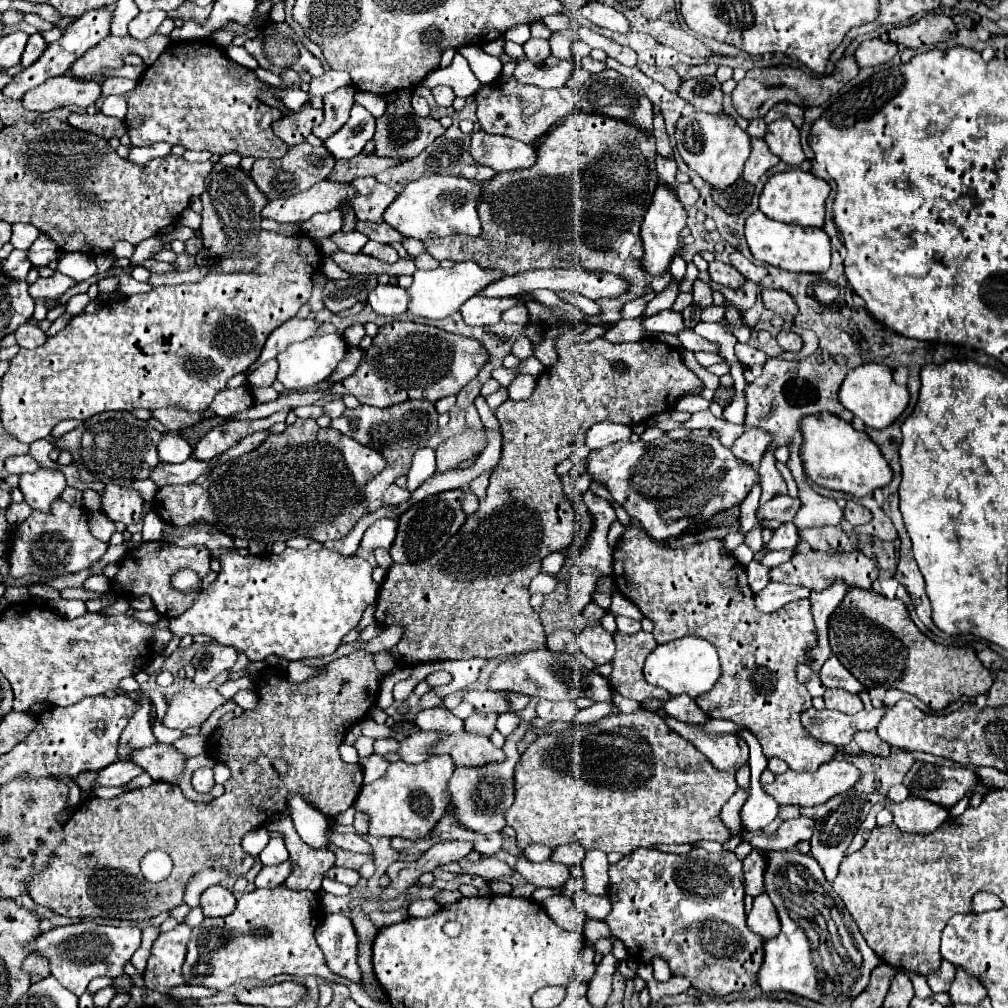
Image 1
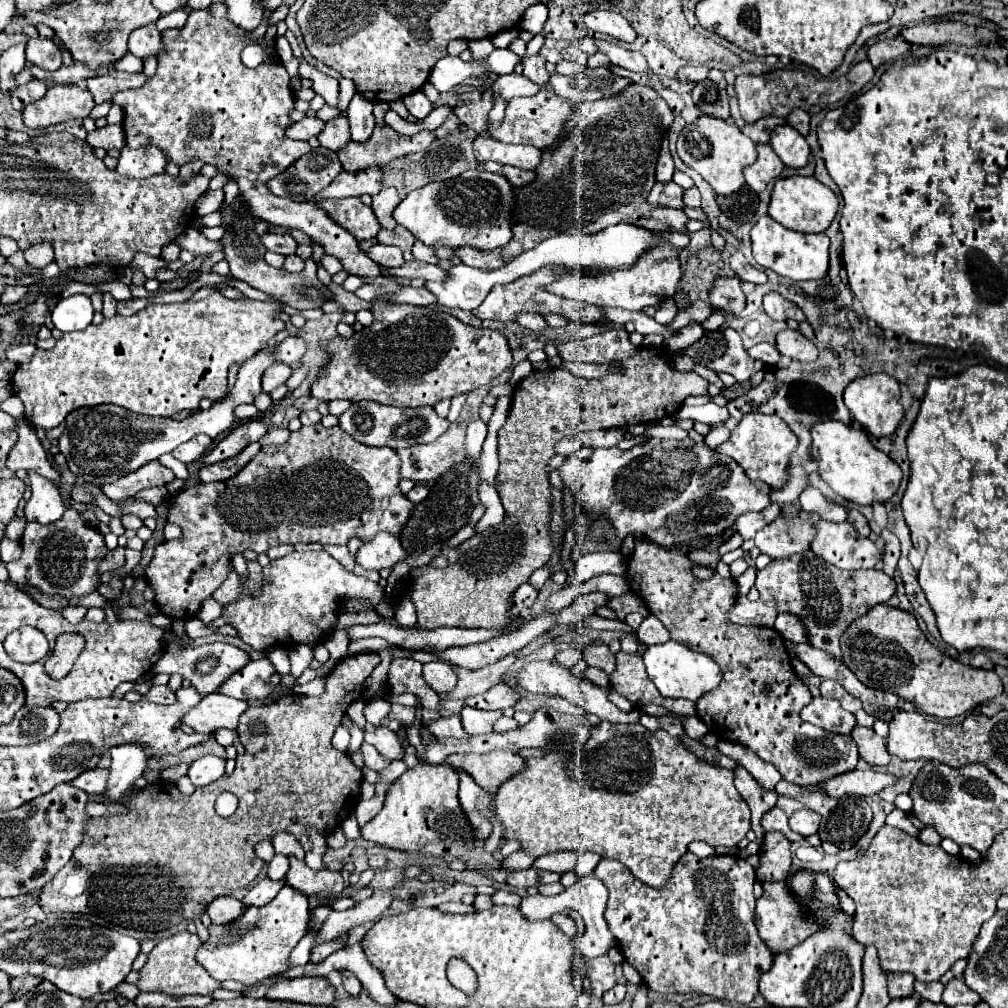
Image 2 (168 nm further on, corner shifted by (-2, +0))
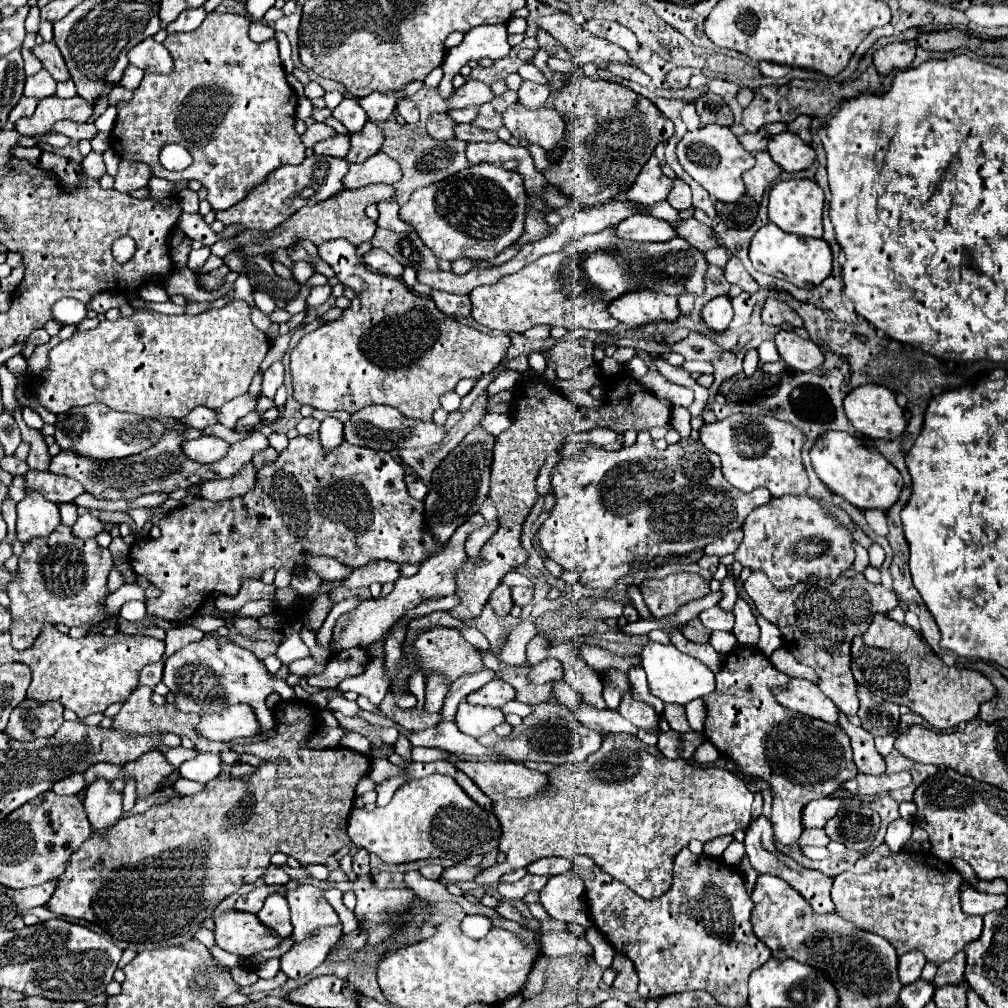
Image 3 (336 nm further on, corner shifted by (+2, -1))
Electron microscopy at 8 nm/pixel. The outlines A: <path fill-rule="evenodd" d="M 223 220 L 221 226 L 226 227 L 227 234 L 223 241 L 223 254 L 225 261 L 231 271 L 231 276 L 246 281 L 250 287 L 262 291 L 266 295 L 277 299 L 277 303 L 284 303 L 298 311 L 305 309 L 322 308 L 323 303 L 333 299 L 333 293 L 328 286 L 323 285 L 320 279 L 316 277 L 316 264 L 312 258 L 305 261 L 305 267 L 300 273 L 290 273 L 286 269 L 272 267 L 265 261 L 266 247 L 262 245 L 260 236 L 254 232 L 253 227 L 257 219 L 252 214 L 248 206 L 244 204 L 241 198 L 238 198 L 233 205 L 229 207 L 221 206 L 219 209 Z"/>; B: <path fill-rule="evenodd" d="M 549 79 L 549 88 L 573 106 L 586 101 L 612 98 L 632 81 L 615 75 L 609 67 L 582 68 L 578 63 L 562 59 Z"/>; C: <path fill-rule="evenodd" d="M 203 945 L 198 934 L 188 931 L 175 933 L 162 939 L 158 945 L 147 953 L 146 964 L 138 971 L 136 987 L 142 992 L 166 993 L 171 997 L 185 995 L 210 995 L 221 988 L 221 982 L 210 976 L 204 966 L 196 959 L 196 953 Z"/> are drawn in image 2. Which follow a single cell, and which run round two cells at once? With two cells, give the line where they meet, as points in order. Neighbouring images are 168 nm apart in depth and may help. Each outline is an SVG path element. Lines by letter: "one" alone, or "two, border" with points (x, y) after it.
A: one
B: two, border (583, 70), (572, 75), (554, 72)
C: one

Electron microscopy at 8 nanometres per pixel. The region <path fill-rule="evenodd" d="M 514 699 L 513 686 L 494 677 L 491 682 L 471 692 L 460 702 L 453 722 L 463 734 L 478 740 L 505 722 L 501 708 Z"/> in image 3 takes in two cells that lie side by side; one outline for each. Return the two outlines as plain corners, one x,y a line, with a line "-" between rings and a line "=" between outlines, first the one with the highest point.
494,677
480,690
471,692
465,700
475,706
502,708
506,703
515,699
513,686
=
462,700
453,722
463,734
478,740
493,732
498,724
505,722
505,715
500,708
475,706

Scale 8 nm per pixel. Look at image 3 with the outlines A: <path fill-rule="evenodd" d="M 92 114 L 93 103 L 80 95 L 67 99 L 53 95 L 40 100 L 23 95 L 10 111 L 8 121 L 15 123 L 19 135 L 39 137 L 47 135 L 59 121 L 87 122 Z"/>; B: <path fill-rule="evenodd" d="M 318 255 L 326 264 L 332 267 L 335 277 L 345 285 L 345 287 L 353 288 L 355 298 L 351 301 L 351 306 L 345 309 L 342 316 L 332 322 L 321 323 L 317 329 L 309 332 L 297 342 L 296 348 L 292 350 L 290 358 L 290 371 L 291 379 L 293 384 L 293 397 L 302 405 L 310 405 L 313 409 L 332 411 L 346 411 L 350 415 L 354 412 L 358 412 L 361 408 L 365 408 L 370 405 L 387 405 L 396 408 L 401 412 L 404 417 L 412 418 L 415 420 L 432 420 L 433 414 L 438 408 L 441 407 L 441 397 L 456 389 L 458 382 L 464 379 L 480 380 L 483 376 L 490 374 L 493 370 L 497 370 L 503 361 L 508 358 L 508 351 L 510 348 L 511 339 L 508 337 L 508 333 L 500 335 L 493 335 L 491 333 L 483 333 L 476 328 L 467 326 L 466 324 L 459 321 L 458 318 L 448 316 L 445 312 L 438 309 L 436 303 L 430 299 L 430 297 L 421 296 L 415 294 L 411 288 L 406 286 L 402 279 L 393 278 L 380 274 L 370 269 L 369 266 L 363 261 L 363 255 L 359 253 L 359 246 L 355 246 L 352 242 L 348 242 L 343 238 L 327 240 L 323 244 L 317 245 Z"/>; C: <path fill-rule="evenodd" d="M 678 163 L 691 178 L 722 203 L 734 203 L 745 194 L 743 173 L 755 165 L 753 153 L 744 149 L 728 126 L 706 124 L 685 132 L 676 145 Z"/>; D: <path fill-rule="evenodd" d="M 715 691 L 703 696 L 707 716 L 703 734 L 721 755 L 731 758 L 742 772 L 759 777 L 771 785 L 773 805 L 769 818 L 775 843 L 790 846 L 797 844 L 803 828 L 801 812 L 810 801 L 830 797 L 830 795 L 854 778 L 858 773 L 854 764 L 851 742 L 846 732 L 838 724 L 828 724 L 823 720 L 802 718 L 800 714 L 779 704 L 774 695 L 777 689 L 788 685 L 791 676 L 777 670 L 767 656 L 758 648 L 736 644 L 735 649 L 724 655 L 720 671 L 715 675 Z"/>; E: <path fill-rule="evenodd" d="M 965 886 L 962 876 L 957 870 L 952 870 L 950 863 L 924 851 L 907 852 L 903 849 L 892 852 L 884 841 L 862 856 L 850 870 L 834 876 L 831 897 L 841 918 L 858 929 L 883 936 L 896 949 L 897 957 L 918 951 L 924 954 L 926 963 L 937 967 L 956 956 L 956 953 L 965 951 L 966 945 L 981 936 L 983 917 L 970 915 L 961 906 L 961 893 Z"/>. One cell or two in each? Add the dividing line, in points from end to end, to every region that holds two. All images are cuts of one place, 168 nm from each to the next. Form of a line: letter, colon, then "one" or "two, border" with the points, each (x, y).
A: two, border (38, 100), (35, 110), (29, 116), (20, 117), (14, 122)
B: one
C: one
D: one
E: one

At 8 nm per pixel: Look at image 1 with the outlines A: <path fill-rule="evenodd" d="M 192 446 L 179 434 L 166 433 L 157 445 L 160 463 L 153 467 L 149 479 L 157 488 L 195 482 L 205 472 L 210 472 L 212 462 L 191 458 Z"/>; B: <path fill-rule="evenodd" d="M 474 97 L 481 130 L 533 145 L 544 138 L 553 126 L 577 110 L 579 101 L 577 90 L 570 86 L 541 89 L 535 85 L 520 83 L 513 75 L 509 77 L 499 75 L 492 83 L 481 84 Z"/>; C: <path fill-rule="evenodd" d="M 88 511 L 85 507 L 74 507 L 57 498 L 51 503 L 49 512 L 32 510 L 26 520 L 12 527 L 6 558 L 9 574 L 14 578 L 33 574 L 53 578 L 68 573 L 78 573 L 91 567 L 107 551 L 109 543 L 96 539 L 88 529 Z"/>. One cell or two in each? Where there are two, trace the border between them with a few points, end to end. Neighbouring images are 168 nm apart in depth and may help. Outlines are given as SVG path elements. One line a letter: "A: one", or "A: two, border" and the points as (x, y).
A: two, border (190, 458), (175, 463), (160, 462)
B: one
C: one

